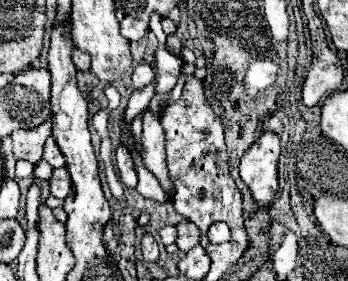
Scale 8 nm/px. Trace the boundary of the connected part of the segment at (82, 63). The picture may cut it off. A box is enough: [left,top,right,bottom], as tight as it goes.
[72,48,90,72]

